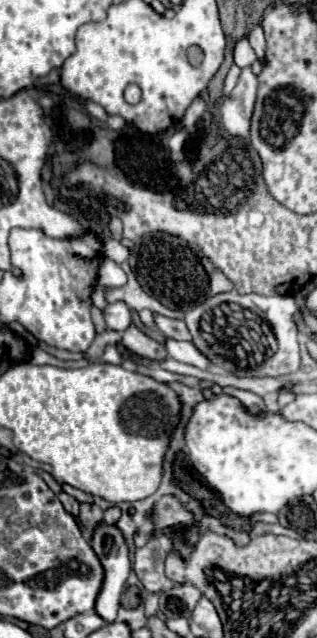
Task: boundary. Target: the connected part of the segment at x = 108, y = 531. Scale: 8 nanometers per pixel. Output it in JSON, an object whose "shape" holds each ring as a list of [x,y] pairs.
{"shape":[[[100,522],[92,532],[90,546],[94,548],[104,566],[104,586],[96,600],[96,612],[106,622],[114,622],[120,608],[120,596],[132,570],[128,558],[128,544],[118,526]]]}

